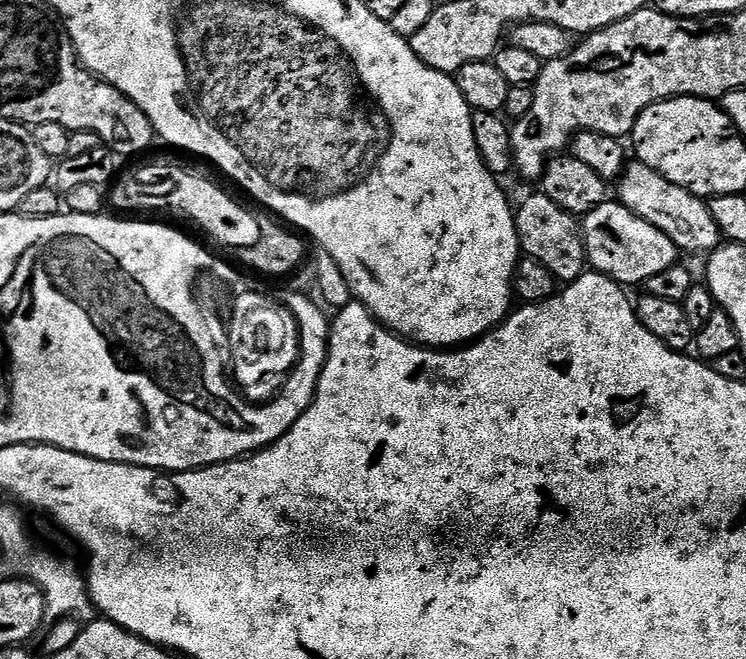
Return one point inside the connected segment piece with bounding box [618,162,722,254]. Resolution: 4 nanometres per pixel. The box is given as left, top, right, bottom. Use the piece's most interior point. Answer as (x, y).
(685, 218)

